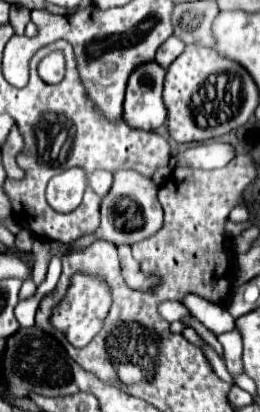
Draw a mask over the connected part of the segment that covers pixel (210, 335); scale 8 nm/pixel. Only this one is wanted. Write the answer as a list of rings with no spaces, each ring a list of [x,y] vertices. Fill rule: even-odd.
[[[186,317],[182,320],[182,322],[187,326],[194,328],[196,332],[215,349],[221,359],[224,360],[223,347],[213,332],[207,329],[194,317]]]

